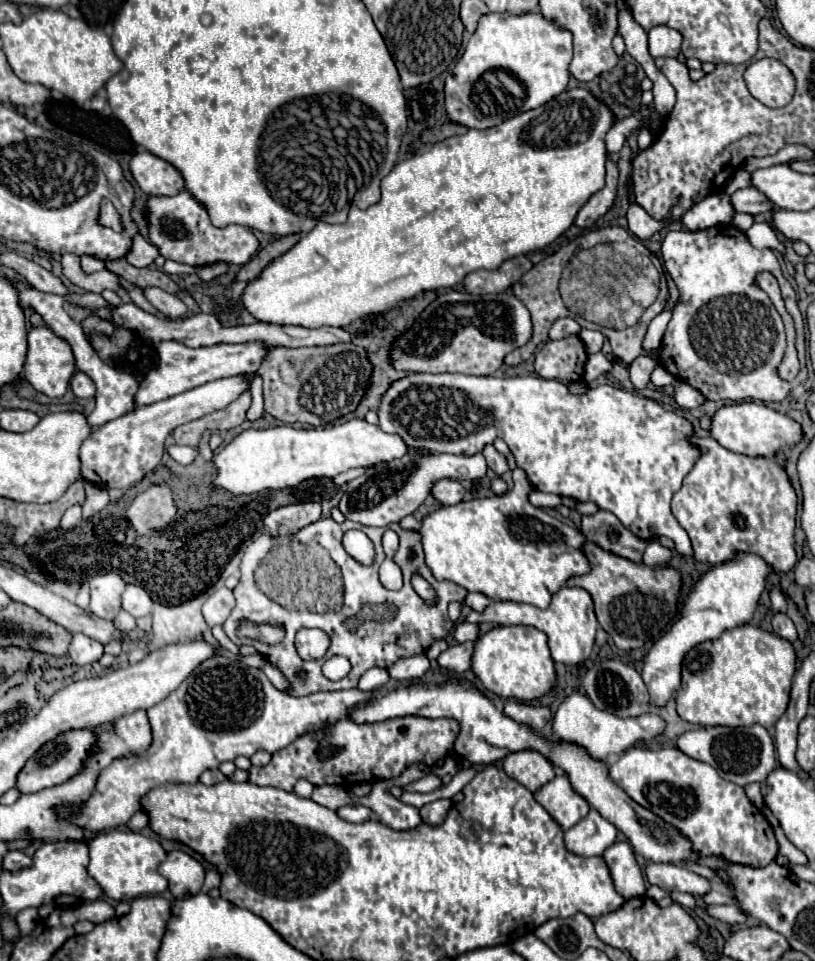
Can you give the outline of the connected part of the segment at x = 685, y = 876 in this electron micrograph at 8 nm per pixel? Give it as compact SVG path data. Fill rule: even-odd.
M648 863L646 867L646 879L652 885L658 885L664 891L686 891L694 897L702 897L710 891L710 881L700 877L694 871L688 871L686 867L678 867L672 863Z

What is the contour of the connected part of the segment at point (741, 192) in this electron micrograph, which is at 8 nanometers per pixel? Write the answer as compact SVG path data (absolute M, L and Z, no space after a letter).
M748 187L748 189L738 189L736 193L730 195L730 203L734 207L734 213L750 213L750 215L756 215L756 213L764 213L764 211L770 211L774 205L760 193L756 191L754 187Z

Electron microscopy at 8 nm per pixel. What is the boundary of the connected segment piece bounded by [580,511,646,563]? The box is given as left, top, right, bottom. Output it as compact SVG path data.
M598 511L594 515L582 517L580 531L588 541L596 543L608 553L630 559L634 563L642 563L642 553L646 549L646 541L632 535L616 515L608 511Z

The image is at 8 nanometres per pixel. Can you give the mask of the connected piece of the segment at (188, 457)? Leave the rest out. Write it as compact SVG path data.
M170 445L168 447L170 457L174 457L178 463L188 465L196 459L196 447L186 447L186 445Z

